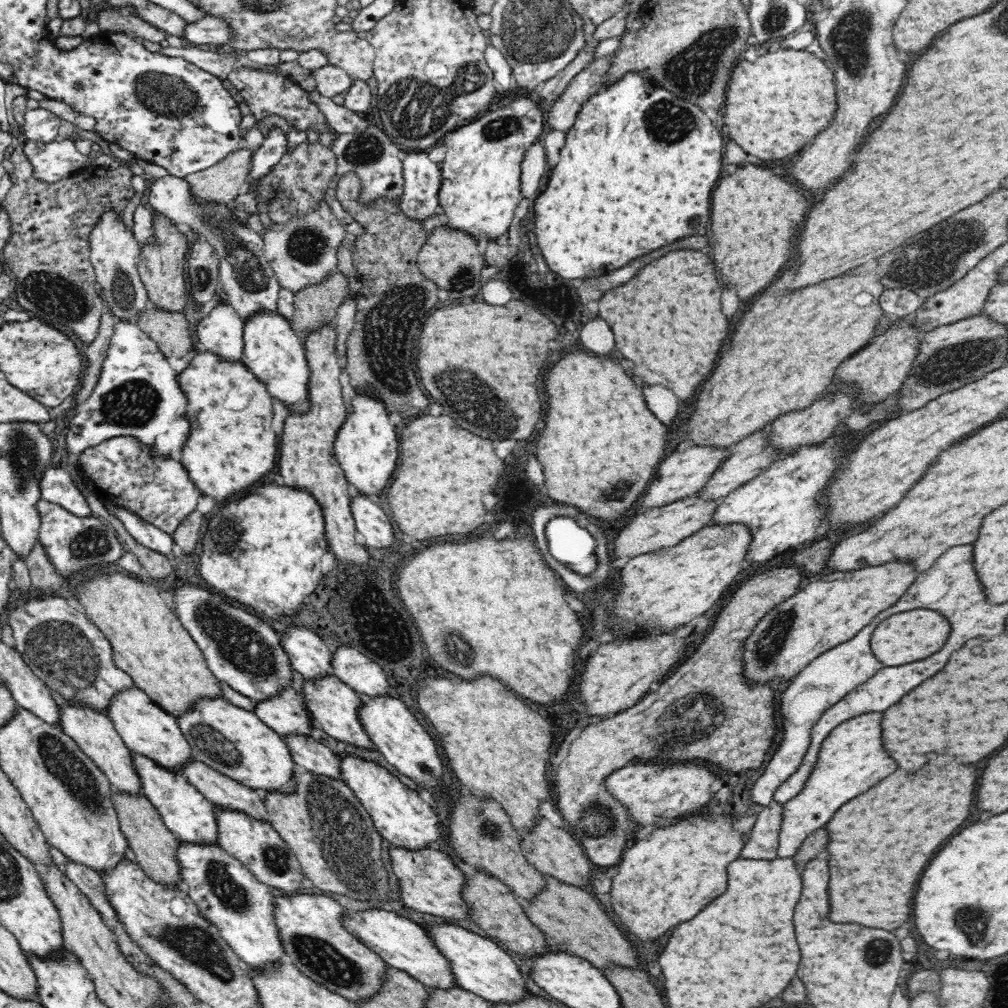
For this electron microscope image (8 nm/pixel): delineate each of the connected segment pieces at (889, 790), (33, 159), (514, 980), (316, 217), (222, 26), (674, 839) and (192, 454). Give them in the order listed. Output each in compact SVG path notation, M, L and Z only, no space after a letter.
M946 764L936 770L922 768L914 774L896 770L872 790L846 802L826 824L832 922L856 922L882 930L904 924L910 910L906 902L912 902L920 874L940 844L970 816L976 780L974 766Z
M70 139L49 143L27 141L22 147L32 165L34 177L45 183L60 182L81 168L89 167L94 161L82 155Z
M447 922L423 924L422 927L431 941L435 942L439 953L448 961L460 988L473 992L491 1003L513 1003L531 993L512 957L491 939Z
M324 198L316 202L314 210L296 215L288 224L276 224L272 221L270 228L264 229L259 213L250 215L247 220L249 227L264 241L265 257L280 287L291 290L294 295L306 286L322 284L332 272L337 271L336 249L346 240L346 230Z
M205 14L200 20L188 23L184 30L184 37L191 44L230 44L234 33L230 25L220 17Z
M732 815L692 816L692 818L678 822L676 826L653 830L652 833L632 844L629 849L624 850L617 864L618 874L611 879L610 904L612 904L614 914L620 920L620 929L634 945L638 942L660 938L662 934L666 934L666 930L678 926L680 922L694 918L706 904L710 904L714 898L724 894L728 886L726 866L740 856L740 851L748 836L740 831L734 831L732 825L735 821Z
M195 350L196 353L192 356L192 360L179 375L179 385L183 390L183 395L188 401L188 419L191 421L190 434L188 435L187 441L184 443L180 461L185 466L186 471L188 471L188 476L196 484L196 489L198 489L201 494L206 494L212 496L214 502L220 504L224 500L230 499L231 496L236 496L246 490L252 488L254 484L258 484L268 472L272 472L272 468L276 466L278 458L276 458L276 446L278 443L279 436L272 429L272 417L274 416L273 398L270 393L266 390L266 385L260 379L256 378L256 375L252 373L250 369L243 363L238 363L238 361L228 361L212 351L200 352Z

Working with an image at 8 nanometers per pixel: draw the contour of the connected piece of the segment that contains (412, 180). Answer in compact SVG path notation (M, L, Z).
M407 151L403 160L403 177L405 180L403 194L399 203L402 213L408 218L424 222L424 219L439 212L439 188L441 168L428 158L426 152Z

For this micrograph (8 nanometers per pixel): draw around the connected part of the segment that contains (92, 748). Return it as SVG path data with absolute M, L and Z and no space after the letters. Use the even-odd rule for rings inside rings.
M70 704L59 706L59 708L59 727L100 768L114 790L131 795L143 795L142 783L140 783L140 777L136 775L136 767L132 761L133 752L127 748L123 738L116 732L115 726L106 713L86 705Z

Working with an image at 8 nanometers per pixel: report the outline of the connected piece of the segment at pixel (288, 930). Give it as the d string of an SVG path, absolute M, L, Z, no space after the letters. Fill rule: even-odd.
M300 891L292 895L278 893L275 896L275 921L279 928L279 937L286 959L318 984L354 1003L359 1003L381 989L384 984L383 974L390 966L344 928L343 914L346 911L348 911L348 906L345 904L341 906L329 894L319 895L317 891Z

